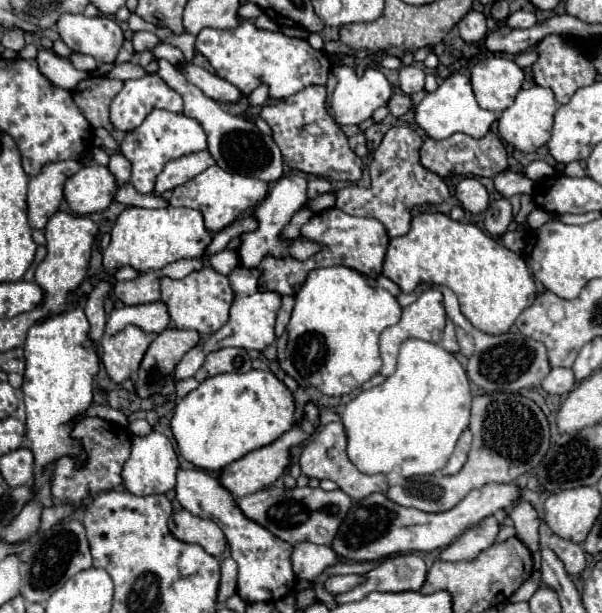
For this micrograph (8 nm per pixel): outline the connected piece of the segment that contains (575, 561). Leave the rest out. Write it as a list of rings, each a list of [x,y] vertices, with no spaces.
[[[540,521],[538,533],[540,533],[540,545],[550,547],[562,559],[562,563],[564,563],[564,567],[566,567],[566,571],[570,575],[584,571],[584,567],[586,567],[586,555],[584,555],[582,545],[566,541],[566,539],[554,535],[554,531],[550,531],[550,527],[544,521]]]

